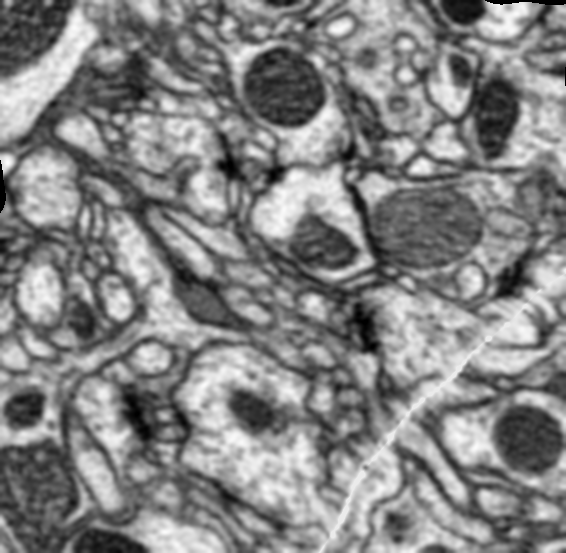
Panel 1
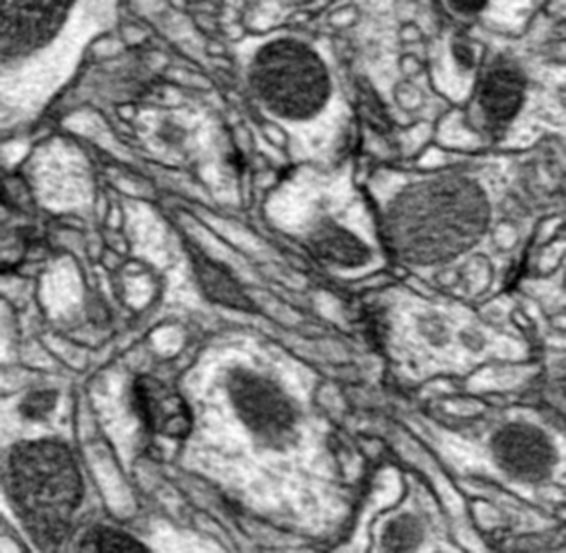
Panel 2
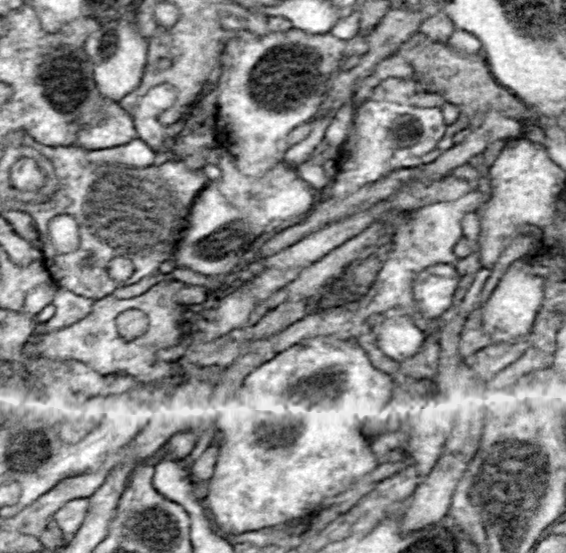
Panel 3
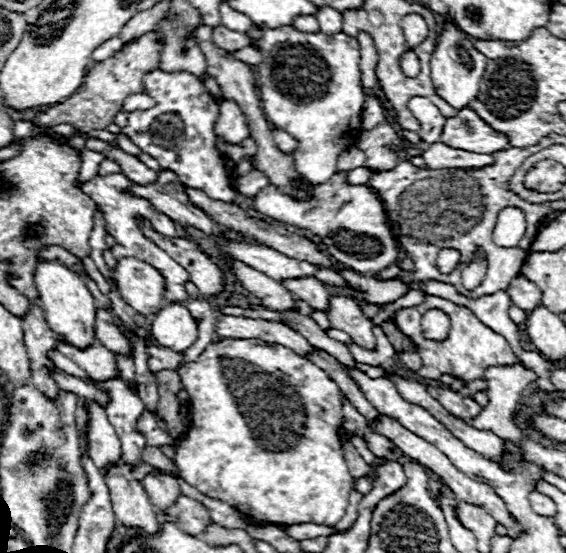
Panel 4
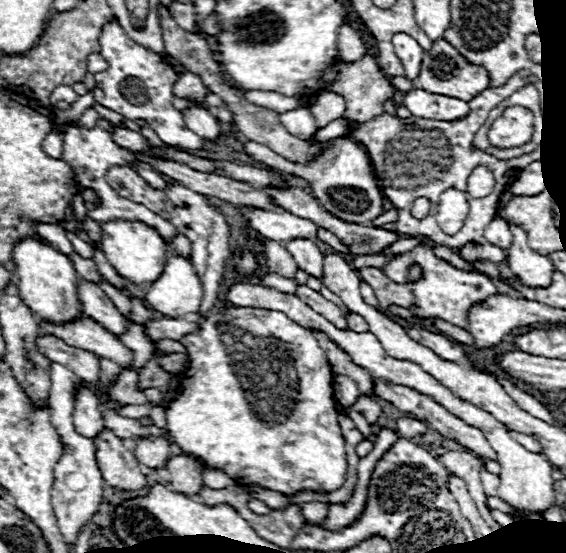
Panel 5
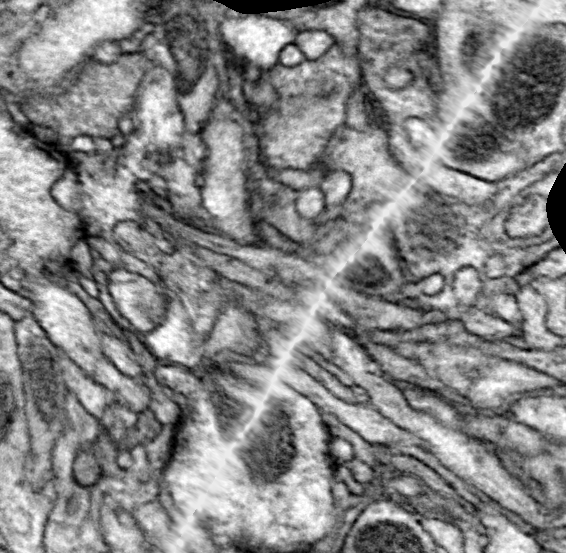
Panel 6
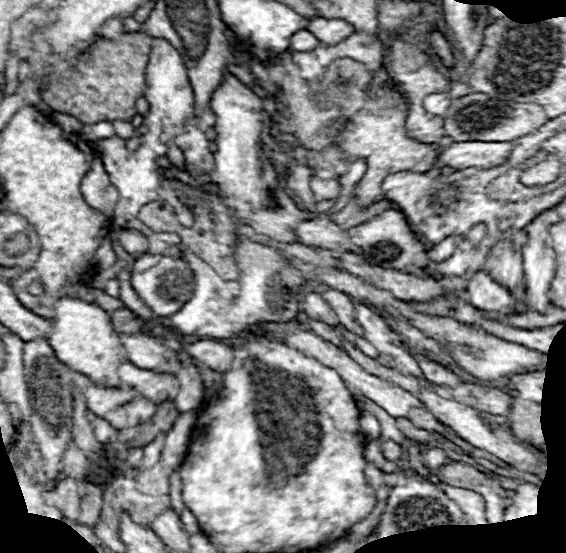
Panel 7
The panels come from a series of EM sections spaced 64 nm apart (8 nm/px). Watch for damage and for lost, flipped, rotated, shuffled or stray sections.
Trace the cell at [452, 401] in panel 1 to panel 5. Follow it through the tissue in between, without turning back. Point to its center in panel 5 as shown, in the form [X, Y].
[442, 345]

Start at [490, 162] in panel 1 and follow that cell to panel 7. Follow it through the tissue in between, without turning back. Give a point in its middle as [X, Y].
[552, 62]

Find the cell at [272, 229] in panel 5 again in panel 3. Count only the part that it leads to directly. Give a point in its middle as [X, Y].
[314, 246]

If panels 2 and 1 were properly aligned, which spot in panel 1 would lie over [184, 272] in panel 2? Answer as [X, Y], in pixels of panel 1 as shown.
[170, 288]

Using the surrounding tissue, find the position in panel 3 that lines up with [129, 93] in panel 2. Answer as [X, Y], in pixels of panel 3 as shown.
[446, 92]

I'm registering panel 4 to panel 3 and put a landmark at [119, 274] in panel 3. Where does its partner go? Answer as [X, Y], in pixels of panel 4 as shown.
[450, 270]

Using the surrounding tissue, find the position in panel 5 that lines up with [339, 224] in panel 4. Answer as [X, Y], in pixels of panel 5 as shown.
[324, 175]

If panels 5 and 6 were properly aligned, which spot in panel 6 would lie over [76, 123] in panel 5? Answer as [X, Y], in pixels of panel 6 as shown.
[91, 176]

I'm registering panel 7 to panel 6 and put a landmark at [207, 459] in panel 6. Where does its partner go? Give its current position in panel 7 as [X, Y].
[225, 443]

